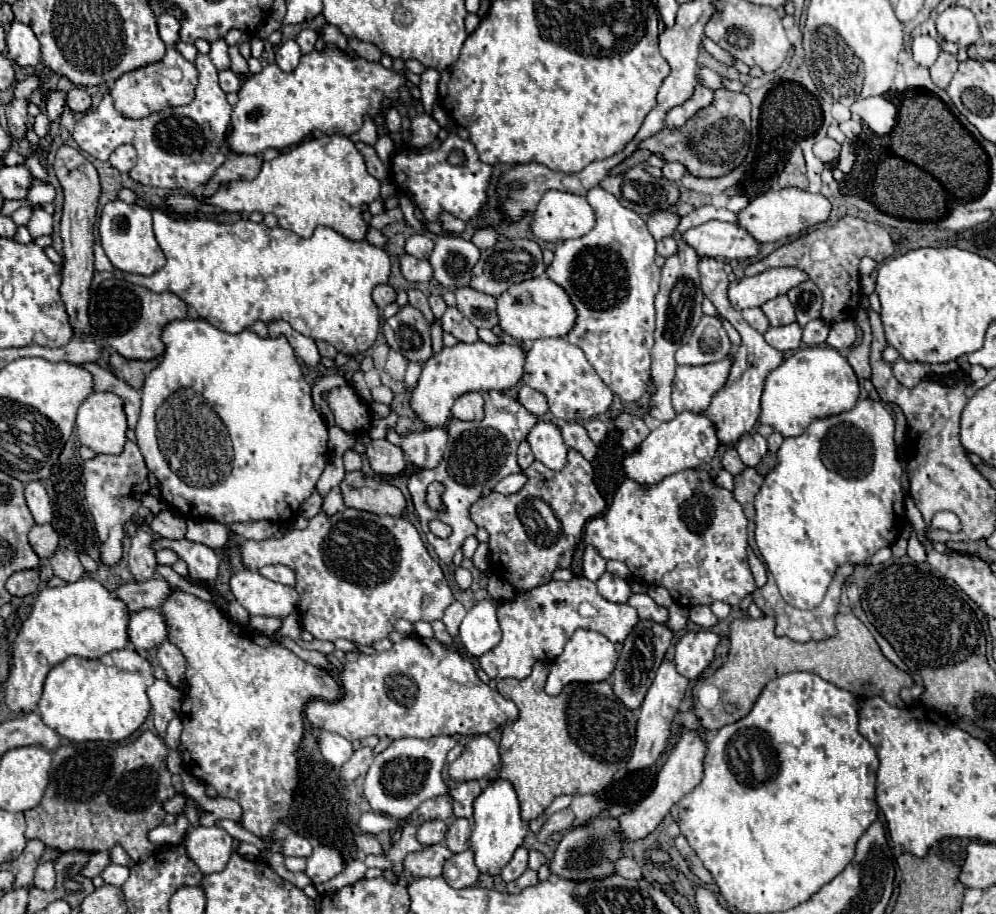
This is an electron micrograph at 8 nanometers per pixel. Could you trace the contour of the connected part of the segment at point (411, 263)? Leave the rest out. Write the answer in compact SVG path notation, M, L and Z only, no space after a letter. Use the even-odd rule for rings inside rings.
M409 254L401 256L401 272L409 282L429 282L433 278L433 268L429 260L419 260Z

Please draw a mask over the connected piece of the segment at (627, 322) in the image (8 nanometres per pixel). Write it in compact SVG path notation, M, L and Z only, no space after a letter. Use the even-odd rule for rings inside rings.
M593 186L587 192L587 202L597 216L595 228L581 238L559 242L547 276L567 292L577 312L575 326L567 334L567 340L585 352L589 364L615 396L633 402L645 394L645 384L651 376L655 332L653 300L659 292L661 274L653 260L655 240L643 218L623 208L619 200L601 186Z

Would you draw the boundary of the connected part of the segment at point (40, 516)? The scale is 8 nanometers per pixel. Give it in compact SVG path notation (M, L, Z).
M29 482L25 486L25 500L27 500L27 506L29 506L37 524L51 522L53 508L51 508L51 500L49 500L41 482Z

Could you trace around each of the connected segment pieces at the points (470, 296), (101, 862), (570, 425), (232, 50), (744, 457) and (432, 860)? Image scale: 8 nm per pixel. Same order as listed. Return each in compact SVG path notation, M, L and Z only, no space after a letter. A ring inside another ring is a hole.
M457 288L457 310L465 314L473 326L477 328L493 328L497 326L495 316L495 298L473 288Z
M97 852L89 858L89 862L81 868L81 876L87 876L87 878L95 878L105 866L109 864L109 852Z
M567 422L563 428L561 428L561 436L565 440L565 444L573 450L577 450L585 460L593 462L595 458L595 452L597 452L597 446L593 444L593 440L587 436L585 428L577 422Z
M229 46L229 56L231 56L231 70L233 70L241 80L247 80L247 78L251 76L251 72L249 72L247 60L239 54L237 46Z
M747 432L739 438L735 448L745 466L757 466L767 452L767 440L757 432Z
M435 844L435 846L427 846L421 852L407 854L403 866L415 878L435 878L435 876L441 876L443 864L447 858L451 858L451 854L453 852L447 846Z

